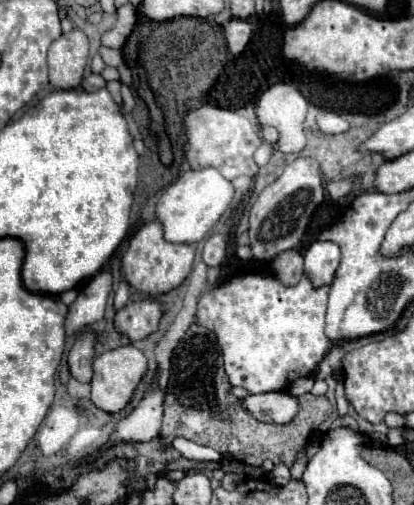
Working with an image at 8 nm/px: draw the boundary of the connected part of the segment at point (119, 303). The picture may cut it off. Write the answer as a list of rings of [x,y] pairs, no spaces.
[[[121,281],[119,287],[117,287],[117,291],[115,291],[115,301],[113,301],[113,307],[115,307],[115,309],[121,309],[121,307],[127,303],[129,291],[131,291],[129,285],[127,285],[125,281]]]

